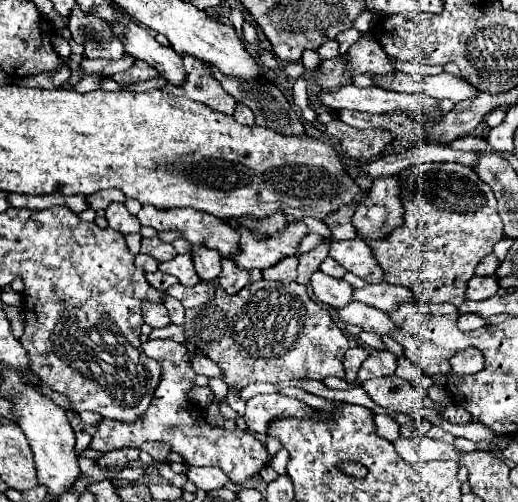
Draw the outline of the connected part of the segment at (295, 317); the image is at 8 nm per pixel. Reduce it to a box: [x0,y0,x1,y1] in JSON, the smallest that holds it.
[183,279,357,417]

